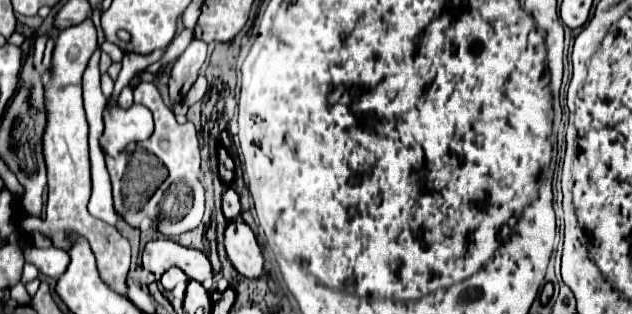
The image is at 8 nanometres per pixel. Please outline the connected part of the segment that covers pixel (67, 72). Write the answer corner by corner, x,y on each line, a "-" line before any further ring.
84,20
78,26
70,26
60,32
56,38
56,48
54,48
54,58
52,58
52,78
46,84
46,112
48,112
48,124
44,132
44,158
46,158
46,168
48,168
48,200
46,200
46,214
44,220
41,217
28,217
22,222
24,232
40,230
48,234
56,248
63,250
64,230
76,230
80,236
84,236
90,242
90,248
96,256
98,262
98,274
102,274
102,280
112,288
118,290
124,298
128,296
128,268
130,268
130,242
110,224
92,218
86,210
86,204
90,200
90,162
88,162
88,122
84,116
84,106
82,106
82,74
86,70
86,64
90,56
96,50
96,28
92,20

